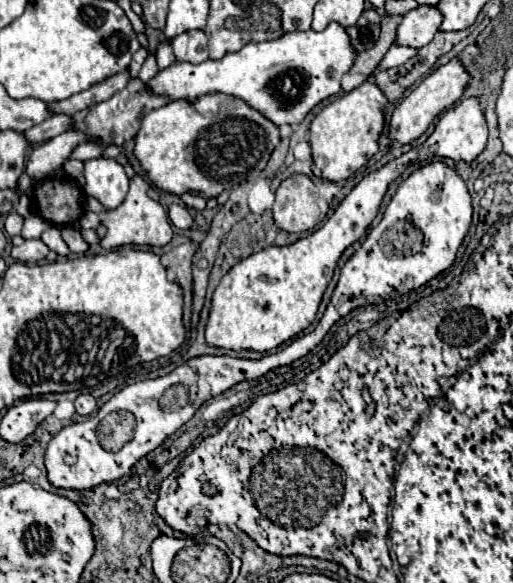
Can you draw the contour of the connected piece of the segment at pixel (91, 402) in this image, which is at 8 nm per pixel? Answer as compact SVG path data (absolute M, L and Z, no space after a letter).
M81 394L75 400L75 408L77 408L77 414L89 416L89 414L97 412L97 402L95 402L95 398L91 394Z

